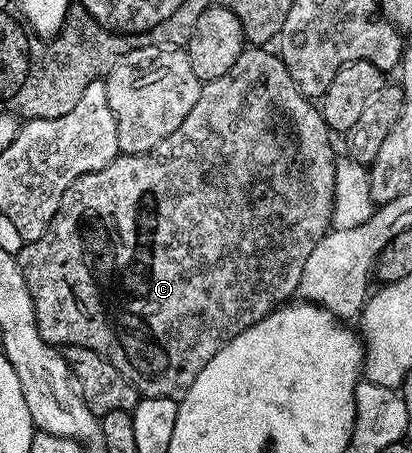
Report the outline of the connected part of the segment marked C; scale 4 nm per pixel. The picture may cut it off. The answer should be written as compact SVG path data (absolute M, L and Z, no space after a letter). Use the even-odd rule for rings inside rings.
M266 47L244 48L239 58L232 64L232 67L228 68L224 75L203 84L200 99L196 99L196 107L192 107L192 111L188 111L188 116L184 118L184 123L180 123L180 127L176 127L176 131L172 131L172 135L168 135L168 139L156 143L156 147L152 147L143 153L122 153L115 157L112 163L108 163L108 167L100 167L100 171L80 175L80 179L76 179L70 184L68 191L64 191L60 207L50 221L49 227L44 231L44 235L40 235L40 239L35 241L25 242L22 250L16 255L18 266L24 275L24 283L28 285L28 295L32 295L38 330L46 343L55 347L65 347L67 345L88 347L88 351L96 351L96 355L108 359L108 363L112 363L112 367L116 367L116 371L120 371L120 375L124 375L124 379L128 379L128 383L135 385L142 397L181 398L182 394L188 391L188 387L192 387L196 375L200 375L200 371L204 371L204 363L208 363L208 359L212 359L212 355L216 355L216 351L220 351L220 347L224 347L236 335L240 335L240 331L252 327L260 319L267 317L276 306L287 304L298 292L300 275L304 275L304 263L308 263L308 255L312 255L312 247L316 247L316 243L320 243L323 235L330 232L332 228L333 193L334 184L336 183L336 154L334 155L334 145L330 142L332 130L328 127L326 120L323 119L321 108L311 98L304 96L298 90L292 75L288 75L281 56L277 52L269 53L268 50L269 48ZM278 112L282 112L283 119L290 124L290 129L294 132L294 141L285 141L274 130L278 125Z

